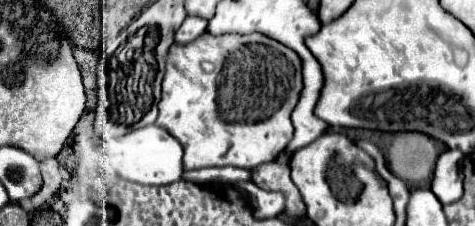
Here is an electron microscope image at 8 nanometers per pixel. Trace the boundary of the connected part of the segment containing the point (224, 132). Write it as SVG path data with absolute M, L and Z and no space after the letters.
M203 33L201 37L197 37L195 41L187 43L187 45L173 45L167 53L167 71L163 77L163 93L161 93L161 101L159 101L159 117L157 117L157 125L163 127L169 135L173 135L181 147L183 147L183 167L185 169L203 169L203 167L221 167L221 165L235 165L235 167L245 167L245 169L253 169L261 163L269 163L275 161L277 153L283 151L289 141L293 139L293 125L291 125L291 111L299 101L299 91L303 89L303 79L301 79L301 61L297 57L295 51L291 51L289 47L281 45L279 41L265 37L261 33L251 33L251 35L221 35L215 37L211 33Z

